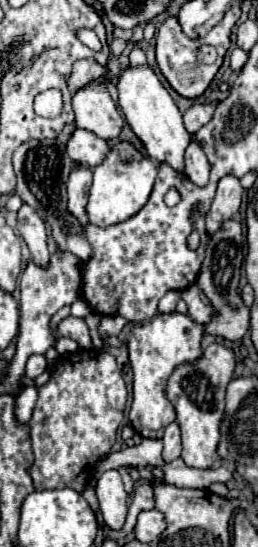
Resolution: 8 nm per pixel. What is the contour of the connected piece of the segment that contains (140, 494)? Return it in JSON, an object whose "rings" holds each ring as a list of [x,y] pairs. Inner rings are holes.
{"rings":[[[138,484],[134,490],[134,498],[130,502],[128,508],[128,518],[126,518],[126,526],[134,526],[134,520],[140,512],[144,510],[154,510],[154,494],[152,494],[152,486],[150,484]]]}

